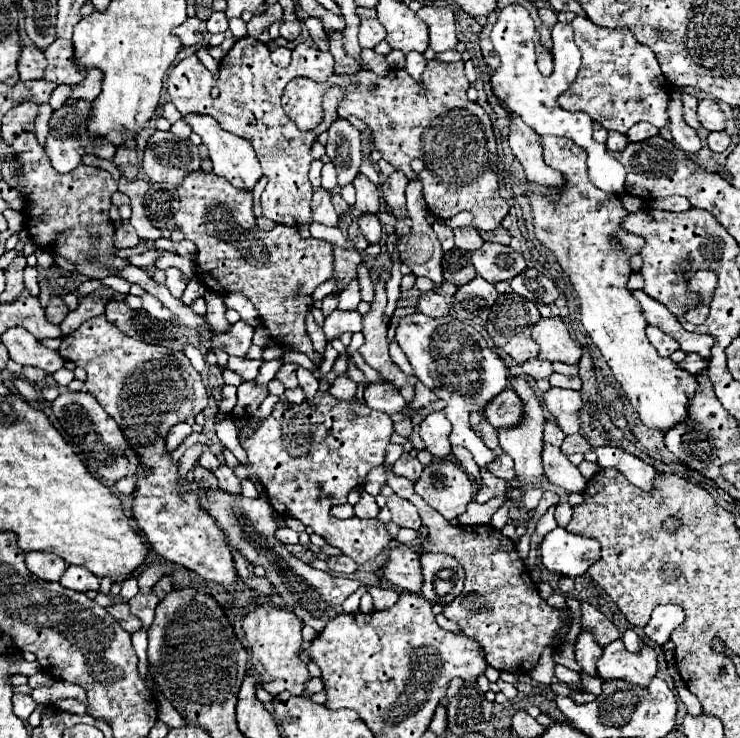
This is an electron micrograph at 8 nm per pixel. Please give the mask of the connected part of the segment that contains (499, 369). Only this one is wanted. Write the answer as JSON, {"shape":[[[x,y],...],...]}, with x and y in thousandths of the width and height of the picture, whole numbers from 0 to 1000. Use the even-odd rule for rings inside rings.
{"shape":[[[570,424],[549,427],[538,438],[535,462],[549,478],[559,500],[559,508],[576,524],[581,524],[592,541],[603,543],[600,560],[611,573],[611,587],[605,589],[608,600],[630,606],[638,614],[643,630],[649,636],[659,636],[659,627],[670,625],[673,617],[665,608],[659,608],[651,592],[638,581],[635,560],[654,560],[657,549],[686,524],[689,500],[681,492],[681,486],[670,481],[668,473],[651,470],[659,467],[657,459],[635,438],[627,438],[614,427],[603,427],[595,432],[584,432]]]}

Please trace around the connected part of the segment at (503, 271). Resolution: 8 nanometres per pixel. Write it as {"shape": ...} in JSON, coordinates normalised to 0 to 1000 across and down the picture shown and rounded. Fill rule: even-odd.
{"shape":[[[654,329],[646,340],[638,343],[638,359],[649,375],[659,383],[686,381],[703,367],[711,364],[711,351],[705,343],[676,332],[676,329]]]}

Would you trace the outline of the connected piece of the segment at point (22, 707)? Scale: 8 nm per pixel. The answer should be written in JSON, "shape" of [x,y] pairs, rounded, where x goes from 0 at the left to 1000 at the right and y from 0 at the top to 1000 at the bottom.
{"shape":[[[22,939],[19,944],[16,944],[16,955],[19,955],[19,966],[27,972],[27,974],[38,974],[41,972],[41,966],[46,963],[46,958],[49,958],[49,953],[38,944],[38,942],[32,942],[32,939]]]}

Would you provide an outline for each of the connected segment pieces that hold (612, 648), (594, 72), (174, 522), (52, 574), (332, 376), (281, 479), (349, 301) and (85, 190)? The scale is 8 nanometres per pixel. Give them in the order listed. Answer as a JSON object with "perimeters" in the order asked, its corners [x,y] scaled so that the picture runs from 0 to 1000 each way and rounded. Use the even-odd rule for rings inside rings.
{"perimeters":[[[[832,866],[816,877],[816,885],[805,898],[811,920],[846,920],[868,931],[873,931],[876,920],[886,915],[886,901],[889,896],[884,877],[868,874],[862,885],[854,885],[843,877],[841,866]]],[[[778,23],[773,39],[786,72],[786,91],[770,121],[754,131],[754,142],[768,150],[792,150],[822,178],[846,180],[862,164],[876,164],[889,175],[897,172],[903,167],[905,126],[884,72],[859,58],[851,42],[816,39],[803,34],[795,23]]],[[[141,427],[114,435],[97,454],[84,457],[84,467],[78,476],[86,486],[100,489],[105,497],[111,497],[119,505],[116,530],[124,538],[130,538],[132,546],[141,551],[141,557],[162,576],[173,600],[178,600],[181,611],[186,611],[192,630],[203,636],[200,646],[186,649],[178,690],[181,690],[181,703],[186,706],[186,714],[200,730],[200,736],[205,738],[205,744],[216,755],[268,776],[273,785],[292,787],[297,793],[316,793],[322,776],[316,768],[311,741],[303,736],[303,725],[297,725],[297,717],[286,709],[286,701],[268,684],[265,668],[254,657],[251,646],[238,644],[241,630],[232,627],[222,611],[227,581],[235,573],[251,570],[257,562],[270,560],[281,549],[281,530],[273,519],[270,505],[257,495],[254,484],[246,476],[232,476],[219,467],[205,467],[205,465],[178,459],[162,451],[151,438],[146,438]]],[[[41,747],[35,749],[35,768],[51,779],[54,785],[62,787],[81,787],[81,782],[89,774],[89,763],[70,752],[70,749],[57,749],[57,747]]],[[[461,485],[453,489],[450,500],[439,511],[432,514],[434,518],[442,518],[445,520],[451,519],[451,515],[469,500],[469,485]]],[[[443,530],[427,533],[424,551],[416,546],[397,549],[378,541],[370,549],[368,562],[349,570],[338,592],[324,595],[335,627],[322,627],[316,644],[322,649],[349,646],[373,695],[405,703],[427,725],[443,730],[446,738],[457,741],[481,763],[495,763],[522,747],[530,730],[519,709],[484,701],[457,703],[446,690],[468,682],[468,671],[492,657],[500,636],[519,627],[527,592],[530,568],[522,560],[497,554],[481,543],[459,543]]],[[[476,378],[476,381],[459,394],[457,419],[481,419],[484,411],[486,411],[486,383],[484,383],[484,378]]],[[[38,137],[27,140],[11,150],[3,161],[3,191],[19,202],[22,221],[27,224],[19,234],[22,256],[32,264],[32,310],[49,335],[81,346],[103,359],[103,367],[122,378],[141,378],[146,373],[159,373],[165,362],[176,359],[173,351],[157,346],[154,324],[154,302],[146,294],[149,267],[159,259],[157,243],[132,226],[108,224],[100,232],[84,237],[70,224],[59,205],[59,199],[49,188],[46,164],[51,156],[51,142]],[[135,318],[135,329],[124,321]]]]}

